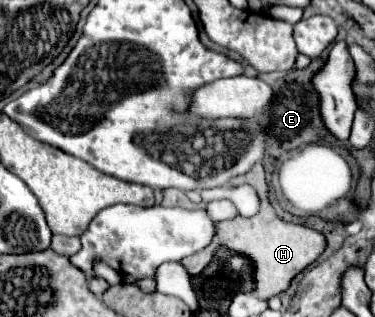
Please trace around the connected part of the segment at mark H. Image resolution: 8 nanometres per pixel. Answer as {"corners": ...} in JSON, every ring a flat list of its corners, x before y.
{"corners":[[255,164,247,174,237,176,237,178,227,182,227,186,241,186,241,184,251,184,257,190,257,196,259,196,259,202,261,202,259,212,255,216,251,216,251,218,245,218,245,216,237,214,231,220,217,222,217,232,215,232,211,244,207,248,203,248,201,252,181,260,181,264,185,266,189,276,197,276,209,264,209,260,213,258,213,250,217,246,225,246,233,254,247,256,253,262,255,292,257,292,259,298,269,300,269,298,281,294,283,290,287,290,291,280,301,270,305,270,309,264,313,264,319,258,319,254,325,250,325,238,323,238,323,234,319,234,319,232,315,232,315,230,311,230,307,226,287,224,287,222,281,222,275,216,275,212,273,212,273,208,271,208,271,204,267,200,267,182,265,182,265,174,263,174,261,164]]}

